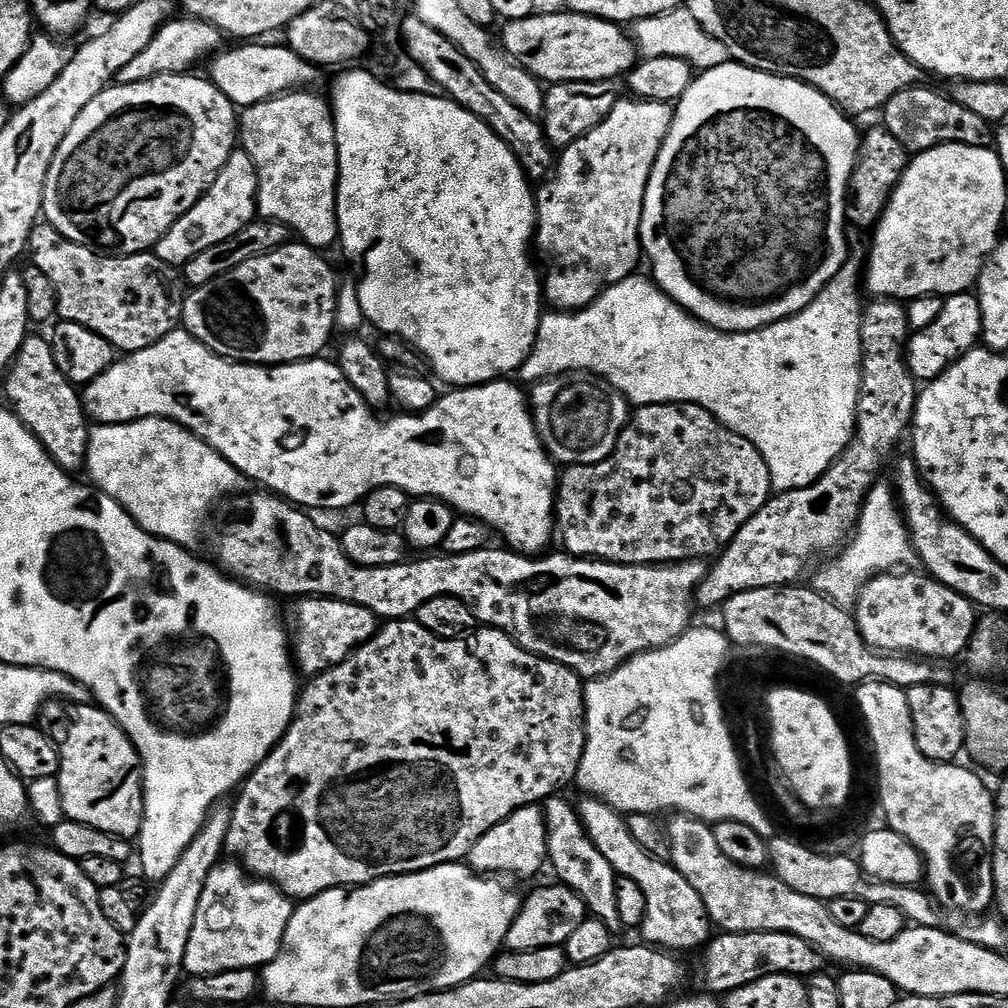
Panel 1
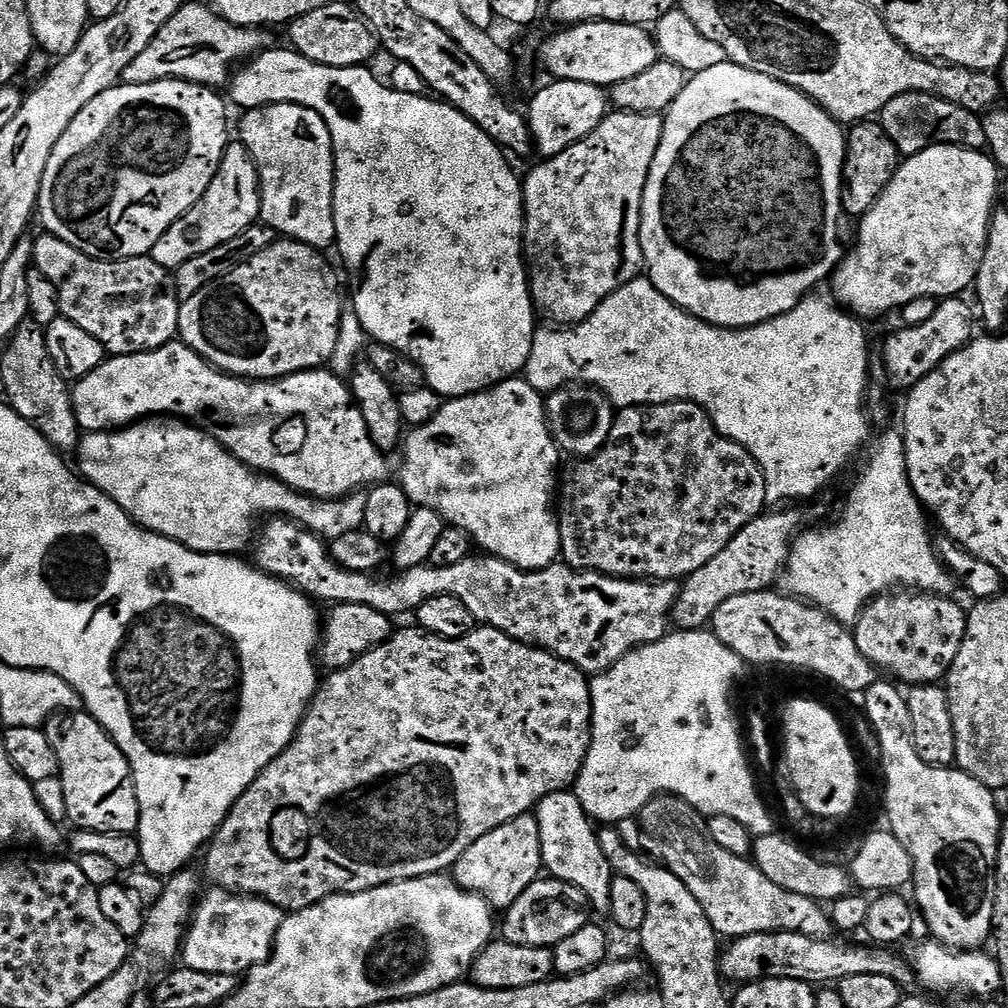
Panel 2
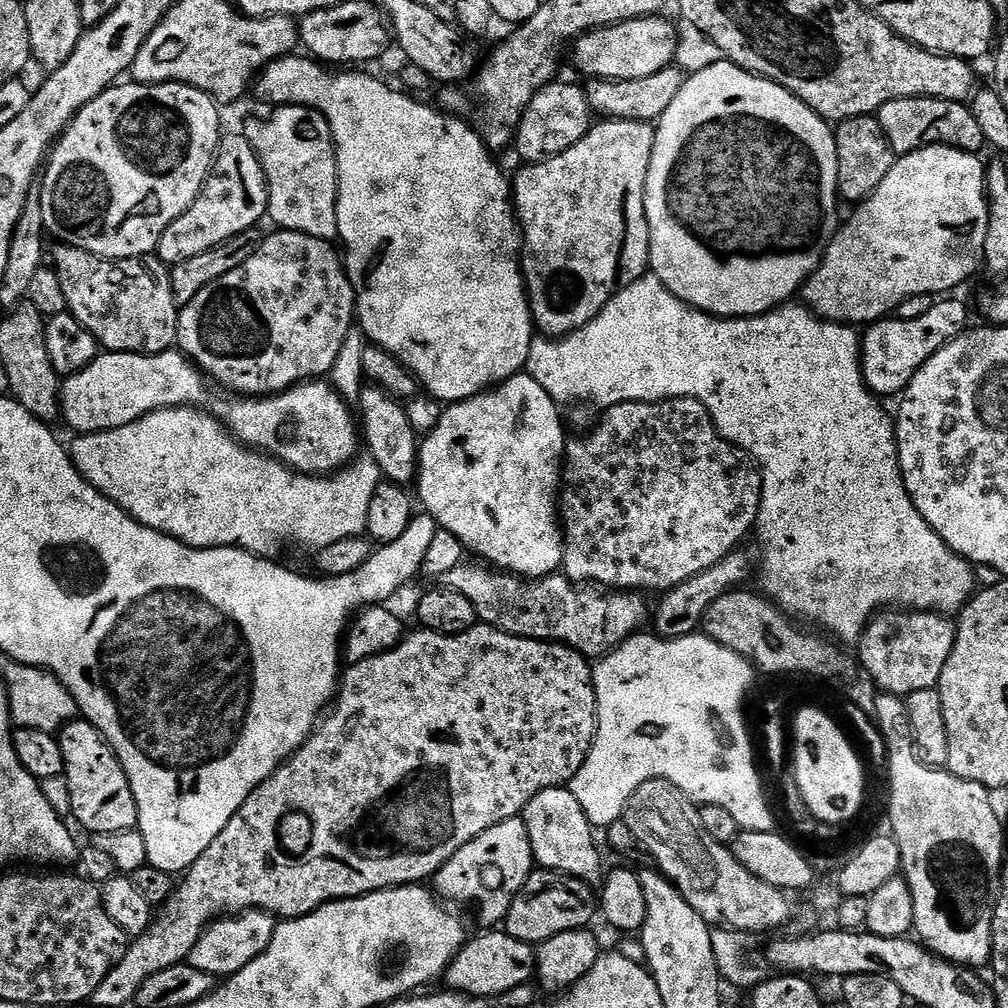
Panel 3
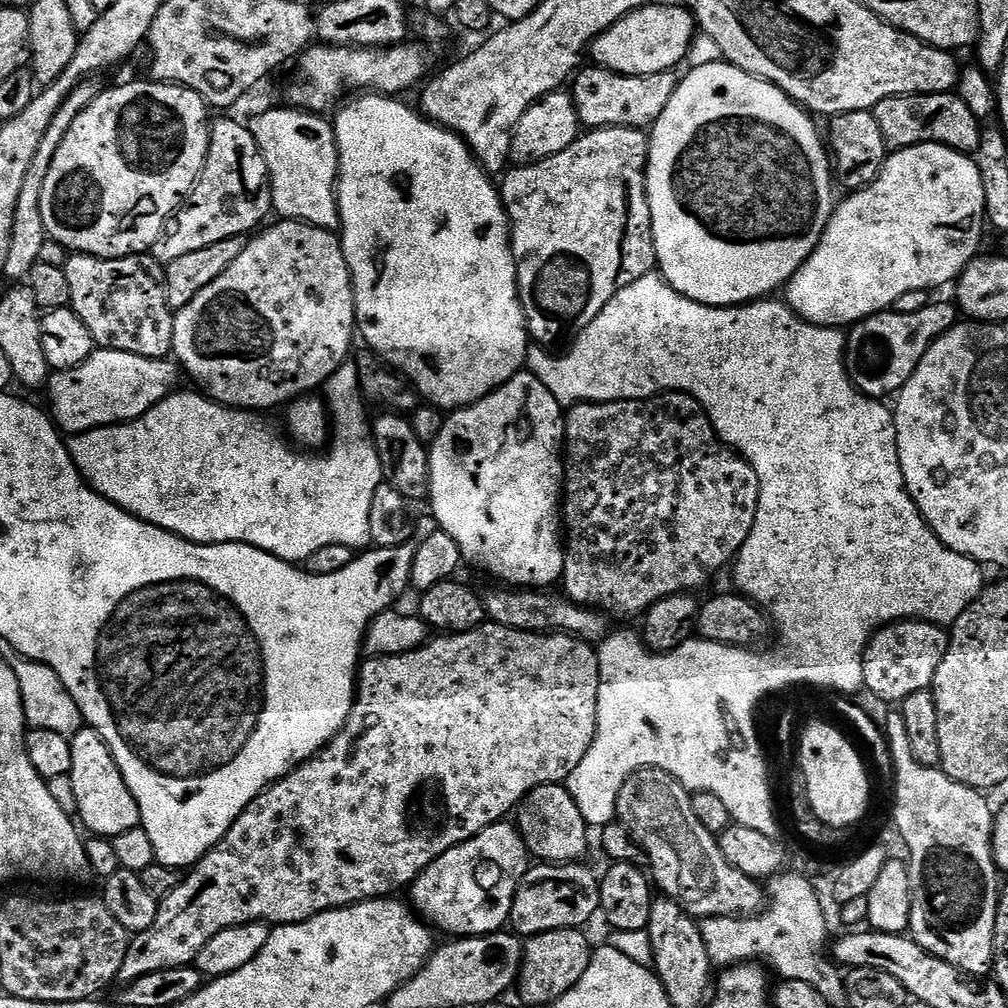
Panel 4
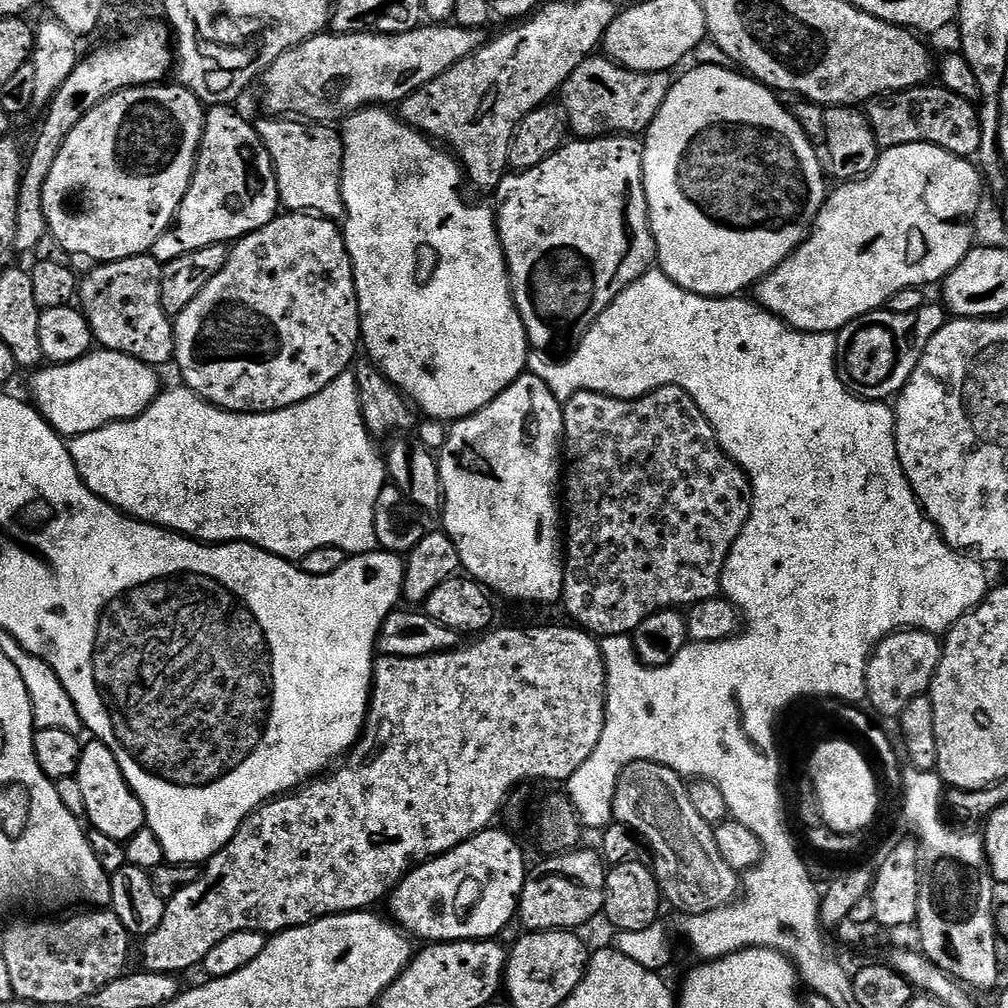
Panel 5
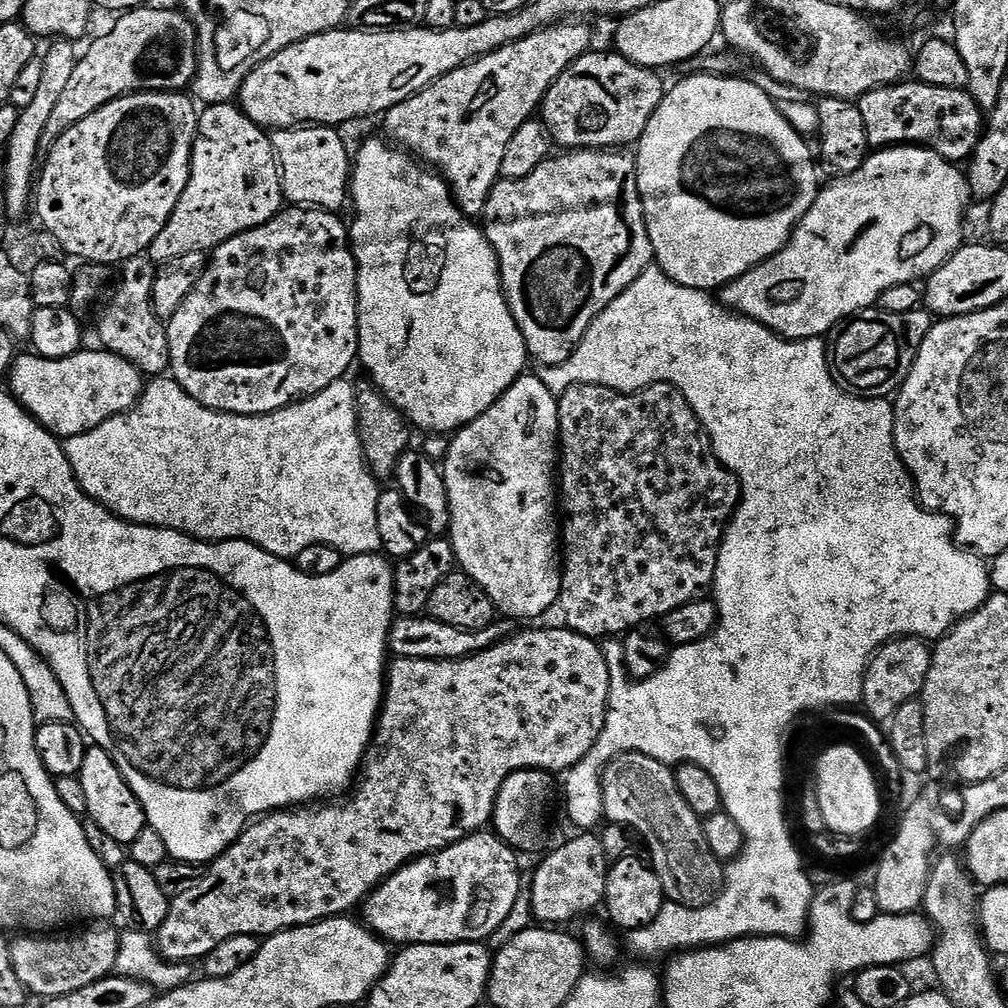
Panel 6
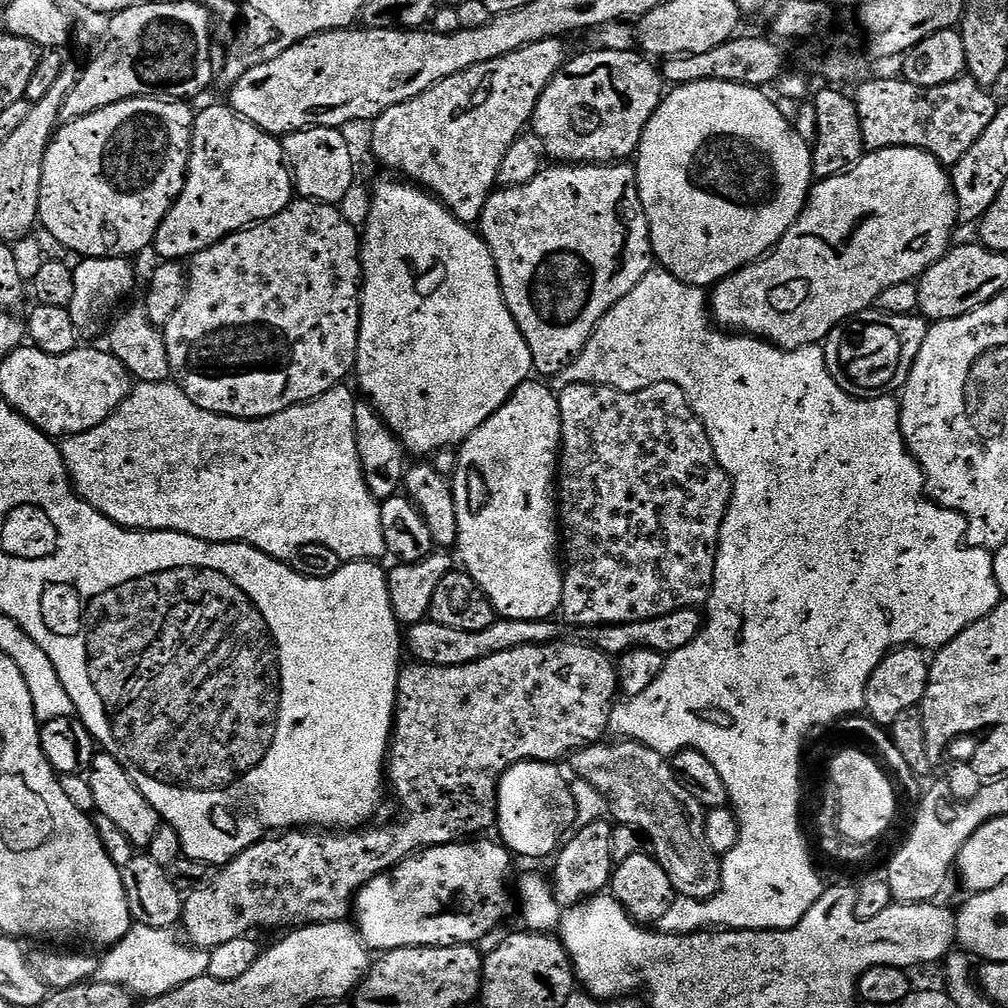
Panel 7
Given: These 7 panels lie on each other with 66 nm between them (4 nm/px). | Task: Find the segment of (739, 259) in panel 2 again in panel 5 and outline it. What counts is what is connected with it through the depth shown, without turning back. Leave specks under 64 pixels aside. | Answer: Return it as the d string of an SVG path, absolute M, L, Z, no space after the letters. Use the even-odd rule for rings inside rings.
M696 66L693 69L693 72L686 73L681 80L677 79L673 83L642 140L644 189L648 203L648 220L652 223L652 236L656 240L656 260L659 271L667 274L675 284L682 286L687 292L699 296L739 296L747 293L748 287L749 291L765 276L771 274L808 236L816 223L817 214L828 198L830 184L824 181L826 168L825 165L824 168L820 165L820 156L816 153L811 138L804 133L803 126L780 105L781 97L773 89L764 87L759 80L753 80L751 76L741 74L728 66Z

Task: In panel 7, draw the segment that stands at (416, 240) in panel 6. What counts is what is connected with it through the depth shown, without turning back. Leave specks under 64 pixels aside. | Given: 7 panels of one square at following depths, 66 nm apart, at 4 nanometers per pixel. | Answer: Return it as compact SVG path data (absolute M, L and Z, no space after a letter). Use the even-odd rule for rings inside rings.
M396 178L384 180L372 192L372 213L368 216L368 225L362 228L362 243L360 245L360 267L362 269L362 291L360 294L360 337L356 351L356 366L354 380L360 383L365 397L376 407L379 414L390 426L409 453L416 458L424 458L440 448L451 448L464 443L482 422L501 408L510 397L516 393L533 375L532 355L530 346L526 346L526 338L518 330L518 322L510 314L500 289L500 279L496 273L496 263L490 254L488 244L475 227L461 222L452 211L441 204L435 196L425 189L411 183L401 182Z

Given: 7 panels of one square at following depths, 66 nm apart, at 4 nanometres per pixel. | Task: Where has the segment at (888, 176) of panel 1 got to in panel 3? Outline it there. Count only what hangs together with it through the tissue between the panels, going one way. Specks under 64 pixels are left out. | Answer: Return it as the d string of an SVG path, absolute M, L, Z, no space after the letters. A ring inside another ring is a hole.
M875 115L846 118L835 125L834 131L840 179L838 196L841 201L849 200L852 206L856 206L867 200L874 190L878 190L878 186L882 186L882 178L890 174L898 157Z

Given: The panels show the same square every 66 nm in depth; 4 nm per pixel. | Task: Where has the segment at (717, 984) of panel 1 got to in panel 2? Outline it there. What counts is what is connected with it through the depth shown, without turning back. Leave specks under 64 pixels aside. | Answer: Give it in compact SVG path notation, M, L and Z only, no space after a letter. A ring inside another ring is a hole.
M763 932L762 934L750 934L749 936L737 936L731 941L732 944L723 949L720 953L720 974L725 981L737 980L737 985L743 986L745 984L752 984L755 980L797 980L798 982L806 982L813 986L824 986L829 982L839 982L842 978L851 978L853 974L882 974L886 978L894 978L894 982L901 986L907 986L908 983L913 983L914 973L912 971L911 963L907 959L904 960L900 956L895 956L895 951L889 950L884 946L869 946L864 944L843 944L842 941L836 940L840 938L825 938L823 936L807 936L801 932Z

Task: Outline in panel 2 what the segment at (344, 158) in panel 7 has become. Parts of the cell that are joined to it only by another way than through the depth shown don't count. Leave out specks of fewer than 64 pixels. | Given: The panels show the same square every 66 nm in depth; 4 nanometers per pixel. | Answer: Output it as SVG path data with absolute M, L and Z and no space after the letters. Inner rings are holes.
M269 104L266 108L249 108L243 113L240 120L239 143L246 146L246 150L251 154L252 160L256 164L256 169L260 175L260 220L267 227L272 228L281 237L289 240L297 240L311 248L321 250L331 249L336 243L336 227L334 226L334 182L336 181L336 163L334 162L334 150L332 149L332 135L326 126L326 122L314 110L306 106L297 104Z

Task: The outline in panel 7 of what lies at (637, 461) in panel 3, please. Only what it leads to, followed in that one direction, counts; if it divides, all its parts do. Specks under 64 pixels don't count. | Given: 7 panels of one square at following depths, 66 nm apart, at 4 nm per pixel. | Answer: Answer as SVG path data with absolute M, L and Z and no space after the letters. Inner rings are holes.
M658 382L637 392L623 392L611 384L565 384L559 389L558 399L562 426L558 457L558 528L562 533L562 560L566 565L563 569L564 589L559 611L559 615L564 616L563 623L595 628L662 618L662 614L674 614L674 610L707 605L714 582L716 548L720 544L722 522L726 518L728 503L732 500L732 480L726 470L722 470L710 438L694 414L686 394L682 394L682 390L670 382Z

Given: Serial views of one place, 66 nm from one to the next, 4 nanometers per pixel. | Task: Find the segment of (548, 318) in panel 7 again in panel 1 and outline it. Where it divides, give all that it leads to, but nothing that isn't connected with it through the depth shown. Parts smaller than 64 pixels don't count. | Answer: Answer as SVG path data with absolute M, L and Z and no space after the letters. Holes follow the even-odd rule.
M635 98L617 99L614 110L594 130L578 138L559 153L551 176L539 185L536 197L534 252L542 269L542 296L553 309L579 312L590 306L610 286L627 280L642 264L640 223L646 186L654 162L672 125L672 104Z

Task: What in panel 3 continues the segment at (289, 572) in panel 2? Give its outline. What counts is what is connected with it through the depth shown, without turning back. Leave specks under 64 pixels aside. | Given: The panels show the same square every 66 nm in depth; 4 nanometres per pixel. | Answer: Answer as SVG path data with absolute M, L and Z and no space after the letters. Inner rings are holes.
M465 562L450 570L443 578L443 587L470 598L470 606L474 606L483 623L515 636L564 644L583 656L599 658L611 654L623 640L637 635L643 629L640 627L650 620L650 604L648 608L644 601L647 599L635 592L581 586L563 574L529 580L476 564Z

